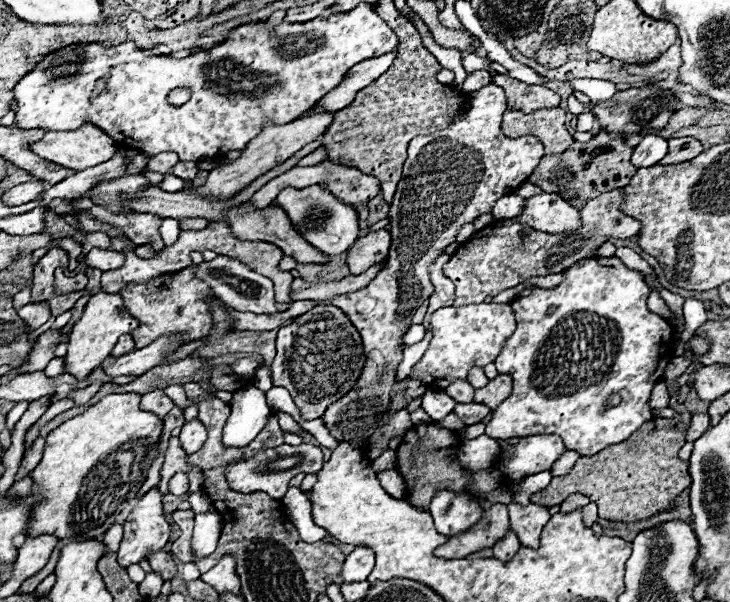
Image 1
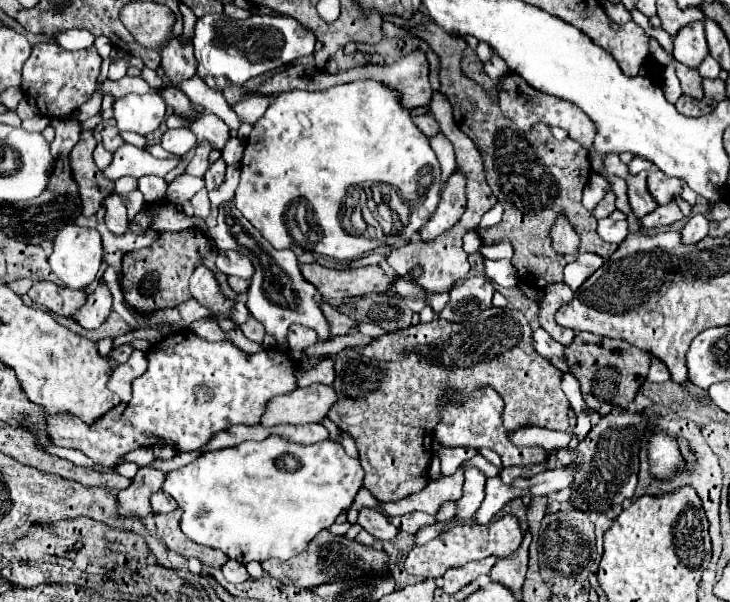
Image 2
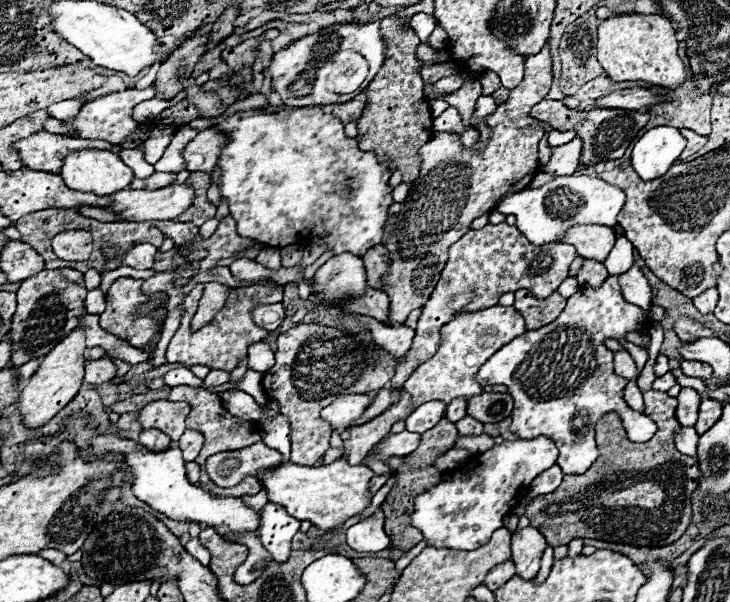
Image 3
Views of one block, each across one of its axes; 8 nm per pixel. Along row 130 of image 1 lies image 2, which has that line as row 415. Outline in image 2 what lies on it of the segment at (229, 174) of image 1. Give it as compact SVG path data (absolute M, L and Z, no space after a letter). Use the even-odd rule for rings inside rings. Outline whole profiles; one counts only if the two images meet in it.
M312 384L296 388L290 394L268 400L260 424L282 426L282 424L312 424L320 422L330 406L336 402L336 392L324 384Z

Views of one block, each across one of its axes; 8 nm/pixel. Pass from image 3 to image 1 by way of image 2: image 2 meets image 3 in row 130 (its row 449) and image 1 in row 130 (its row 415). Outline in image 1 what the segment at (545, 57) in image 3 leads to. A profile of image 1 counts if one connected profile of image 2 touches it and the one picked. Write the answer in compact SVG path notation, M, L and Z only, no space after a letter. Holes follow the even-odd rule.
M488 84L482 90L470 94L468 112L462 118L454 120L446 130L440 130L428 136L416 136L410 142L408 160L404 162L404 174L388 212L390 216L388 230L392 234L392 244L386 258L388 266L364 290L336 296L324 302L324 304L338 306L348 318L352 318L354 328L362 336L362 346L366 356L364 370L356 380L354 388L346 396L330 404L330 408L322 414L324 426L338 442L362 444L374 434L374 430L382 422L382 416L388 412L390 394L396 384L396 370L398 370L398 364L402 362L402 346L404 346L402 336L410 328L412 314L416 312L416 308L434 292L434 286L428 276L428 264L436 256L440 256L440 252L444 252L448 244L456 242L456 236L464 224L470 224L478 216L490 212L494 202L500 196L514 192L522 182L526 182L526 176L532 174L532 170L540 162L540 156L544 156L544 148L536 136L522 136L512 140L502 134L500 122L502 122L504 110L506 110L506 98L502 88L496 84Z

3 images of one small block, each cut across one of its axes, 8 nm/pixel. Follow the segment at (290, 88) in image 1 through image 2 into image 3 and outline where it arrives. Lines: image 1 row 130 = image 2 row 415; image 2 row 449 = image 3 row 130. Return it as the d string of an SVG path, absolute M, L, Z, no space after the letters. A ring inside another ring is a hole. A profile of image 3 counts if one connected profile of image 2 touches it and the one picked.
M152 84L152 86L144 88L144 90L128 88L128 90L122 90L122 92L110 92L110 94L92 98L92 100L84 100L82 106L80 106L80 114L76 118L72 118L72 120L64 120L64 124L74 126L76 138L108 140L112 144L120 144L120 142L124 142L130 134L134 134L140 128L140 122L136 122L132 118L134 106L140 104L140 102L144 102L144 100L150 100L154 96L156 96L156 88ZM180 124L174 130L176 132L172 134L170 144L166 146L160 162L156 162L156 170L160 170L160 172L182 172L182 170L186 170L184 168L186 160L184 160L182 152L184 152L184 146L188 144L188 140L192 140L192 136L198 134L198 130L190 128L188 124Z

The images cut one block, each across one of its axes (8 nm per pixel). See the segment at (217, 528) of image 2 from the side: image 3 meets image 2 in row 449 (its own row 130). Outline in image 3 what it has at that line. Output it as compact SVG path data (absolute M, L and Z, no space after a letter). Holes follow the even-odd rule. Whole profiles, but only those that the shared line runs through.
M314 106L314 108L298 108L292 114L286 112L286 114L280 114L280 116L272 116L272 114L260 112L260 110L248 110L248 112L240 112L236 116L230 116L230 118L222 118L214 126L224 130L224 132L228 132L232 136L232 142L222 150L222 154L218 158L218 166L222 170L220 194L230 204L230 214L238 222L238 234L240 236L254 238L258 242L264 242L266 246L282 248L282 246L288 246L288 244L302 244L302 246L306 246L306 244L310 244L312 240L316 240L318 236L322 236L326 232L326 248L332 248L334 254L350 252L350 254L356 254L356 256L364 256L366 250L370 250L370 248L374 248L376 244L382 242L384 224L386 224L386 218L388 218L388 206L392 204L392 196L390 196L392 188L388 186L388 180L390 180L392 172L386 168L386 164L378 162L374 152L358 150L356 140L354 138L350 140L350 138L344 136L344 124L338 118L334 118L332 114L324 112L318 106Z

